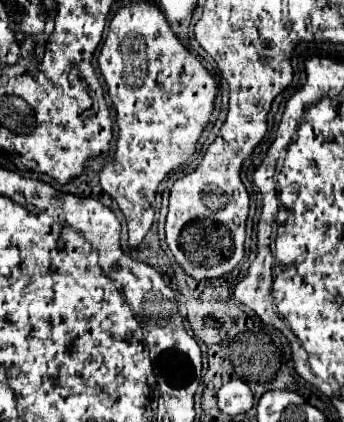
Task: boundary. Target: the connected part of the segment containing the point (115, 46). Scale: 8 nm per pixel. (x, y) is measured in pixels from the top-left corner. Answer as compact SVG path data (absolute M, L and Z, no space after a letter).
M136 1L122 7L108 27L108 37L98 55L100 71L106 79L110 99L118 119L118 147L112 157L106 159L100 173L102 189L118 203L130 233L130 247L138 247L144 235L150 231L156 209L156 187L178 165L186 163L196 151L196 143L210 123L214 111L214 99L218 93L216 79L204 69L204 65L178 41L172 33L166 17L156 9L152 1Z

